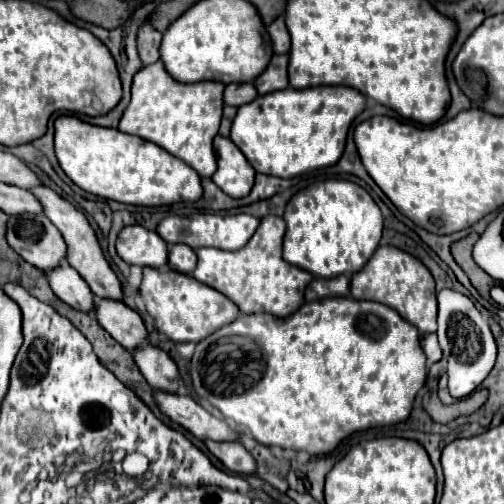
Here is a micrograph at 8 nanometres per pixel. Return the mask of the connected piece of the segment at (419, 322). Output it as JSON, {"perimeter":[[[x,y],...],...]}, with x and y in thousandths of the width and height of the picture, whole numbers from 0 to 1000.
{"perimeter":[[[778,486],[750,490],[742,506],[730,514],[730,522],[698,546],[698,589],[702,593],[730,593],[762,601],[794,621],[813,645],[821,645],[833,661],[857,661],[865,657],[865,577],[861,577],[861,554],[845,526],[817,510],[806,498],[794,498]]]}

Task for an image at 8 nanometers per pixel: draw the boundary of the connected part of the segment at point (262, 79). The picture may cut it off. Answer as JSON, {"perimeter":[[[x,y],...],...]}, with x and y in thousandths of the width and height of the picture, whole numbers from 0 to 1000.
{"perimeter":[[[544,109],[532,137],[504,161],[516,188],[571,173],[571,109]]]}

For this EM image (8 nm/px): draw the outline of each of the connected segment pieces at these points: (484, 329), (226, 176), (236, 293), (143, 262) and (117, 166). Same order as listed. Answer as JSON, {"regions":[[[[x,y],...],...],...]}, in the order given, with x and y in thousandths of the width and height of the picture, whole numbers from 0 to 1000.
{"regions":[[[[877,573],[869,581],[869,677],[889,712],[889,772],[905,792],[929,788],[964,752],[968,736],[984,720],[984,677],[976,657],[944,613],[944,605],[901,573]]],[[[437,268],[425,272],[425,300],[433,312],[433,335],[421,347],[421,359],[456,391],[488,391],[508,351],[492,315],[452,272]]],[[[528,427],[500,474],[472,498],[440,498],[421,490],[389,494],[393,530],[385,534],[385,554],[444,581],[460,593],[480,621],[540,621],[548,629],[567,629],[583,621],[603,601],[603,573],[619,558],[619,546],[595,530],[583,530],[560,514],[560,470],[567,442],[560,431]]],[[[282,446],[246,450],[234,466],[230,498],[254,526],[317,534],[333,518],[333,486],[325,474]]],[[[119,228],[107,240],[111,312],[127,343],[167,379],[254,407],[317,411],[401,391],[397,347],[365,319],[337,308],[310,284],[234,256],[190,252],[147,228]]]]}

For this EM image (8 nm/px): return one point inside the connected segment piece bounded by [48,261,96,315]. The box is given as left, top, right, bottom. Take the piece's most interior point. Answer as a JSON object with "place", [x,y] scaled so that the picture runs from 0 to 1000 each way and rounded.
{"place":[129,560]}

